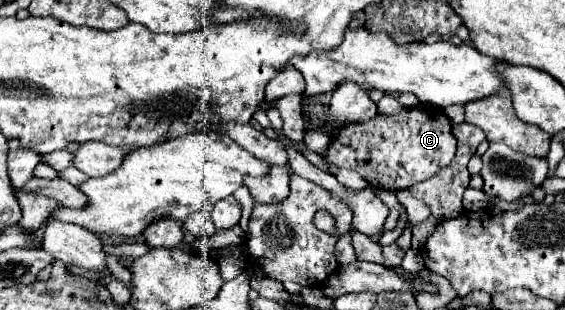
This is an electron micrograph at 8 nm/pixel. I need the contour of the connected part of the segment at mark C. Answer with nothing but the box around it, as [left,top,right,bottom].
[327,104,455,190]

